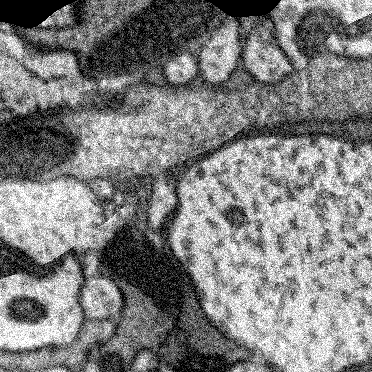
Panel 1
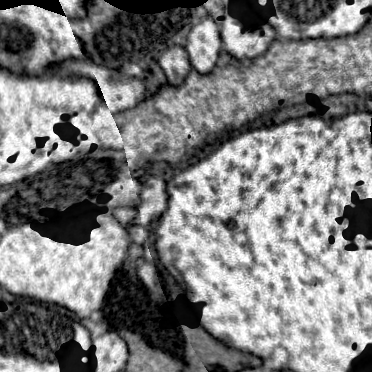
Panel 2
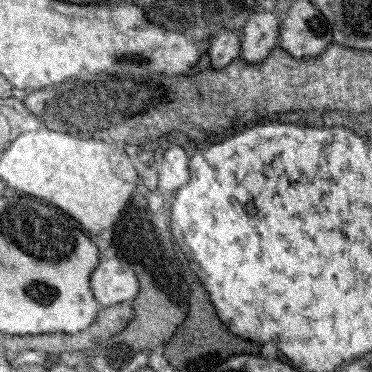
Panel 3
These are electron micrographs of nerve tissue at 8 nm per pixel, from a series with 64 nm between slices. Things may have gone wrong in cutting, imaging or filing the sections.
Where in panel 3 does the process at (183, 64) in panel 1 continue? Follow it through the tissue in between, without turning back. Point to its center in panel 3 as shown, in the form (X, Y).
(225, 46)

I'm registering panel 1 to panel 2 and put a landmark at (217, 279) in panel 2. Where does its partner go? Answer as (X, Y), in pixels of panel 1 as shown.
(226, 274)

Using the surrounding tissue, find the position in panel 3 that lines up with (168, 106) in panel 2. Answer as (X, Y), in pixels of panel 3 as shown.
(204, 81)

